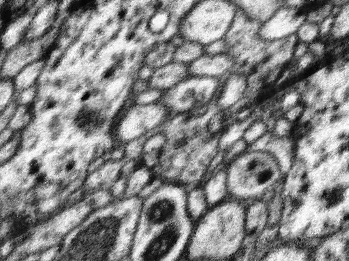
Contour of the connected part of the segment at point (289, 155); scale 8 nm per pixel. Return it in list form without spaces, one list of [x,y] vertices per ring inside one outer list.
[[[266,132],[260,139],[247,145],[245,152],[254,151],[270,153],[277,164],[280,165],[281,173],[285,176],[294,162],[295,139],[292,136],[279,138],[273,132]]]

